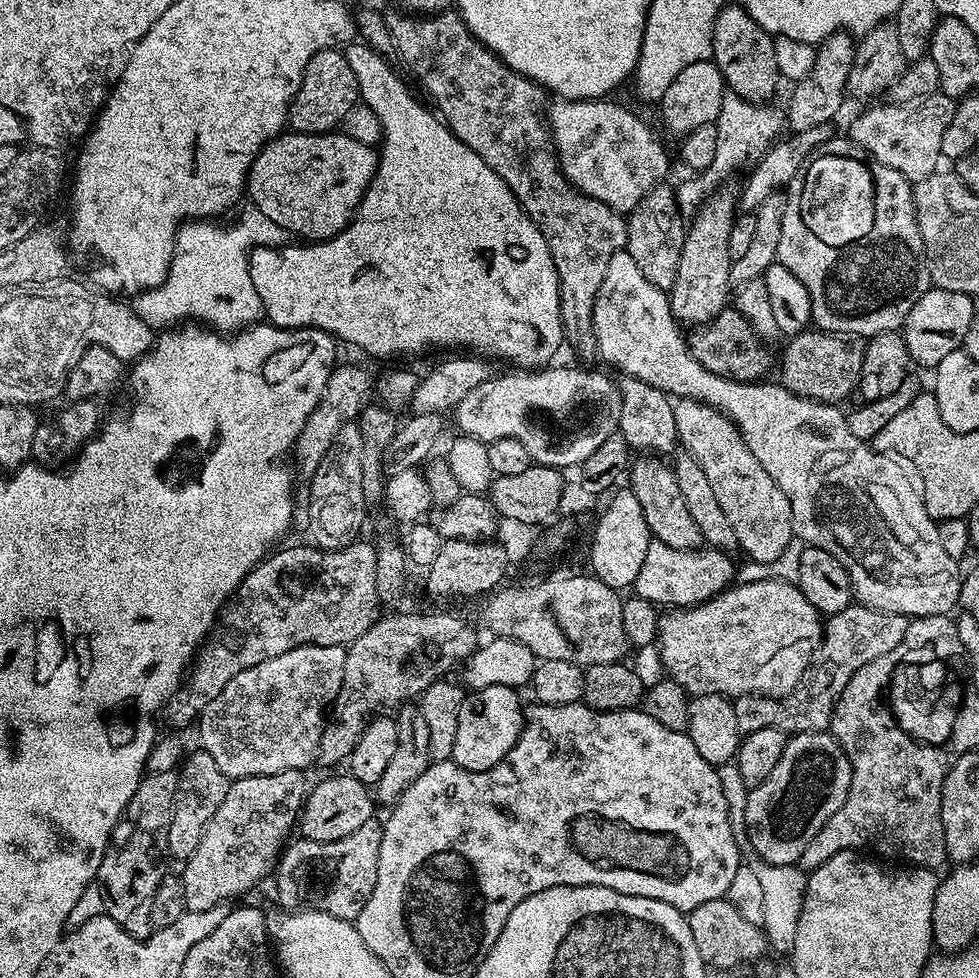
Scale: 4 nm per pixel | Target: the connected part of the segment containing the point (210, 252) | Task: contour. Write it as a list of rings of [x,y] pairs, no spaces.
[[[255,206],[247,207],[239,209],[240,217],[237,218],[236,224],[230,225],[229,228],[223,228],[220,222],[213,222],[208,218],[189,220],[181,224],[176,231],[176,253],[172,255],[168,277],[157,288],[142,292],[135,297],[136,315],[142,317],[143,320],[155,322],[157,325],[158,323],[168,324],[164,326],[193,320],[221,334],[242,332],[257,323],[264,316],[264,307],[258,298],[258,290],[254,290],[254,278],[250,278],[249,255],[254,246],[279,248],[287,245],[290,233],[282,226],[278,226],[278,222],[270,222],[270,218],[262,214],[262,210],[258,210]]]

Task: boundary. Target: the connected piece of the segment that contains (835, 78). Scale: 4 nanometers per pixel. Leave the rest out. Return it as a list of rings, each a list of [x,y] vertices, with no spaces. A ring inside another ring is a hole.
[[[837,30],[820,41],[815,49],[814,68],[806,78],[795,81],[792,92],[792,105],[788,108],[786,124],[792,132],[810,130],[819,124],[828,124],[840,112],[846,101],[850,66],[854,62],[857,41],[849,33]]]

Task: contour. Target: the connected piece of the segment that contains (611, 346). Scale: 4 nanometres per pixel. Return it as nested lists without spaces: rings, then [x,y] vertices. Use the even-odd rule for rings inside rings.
[[[617,250],[616,253],[614,253],[614,255],[610,258],[610,266],[606,266],[606,278],[602,278],[602,286],[598,290],[598,294],[596,295],[596,301],[594,302],[594,310],[592,311],[592,335],[595,336],[596,338],[596,351],[598,353],[599,359],[602,358],[605,360],[606,363],[613,364],[613,366],[616,368],[621,368],[622,370],[621,373],[623,373],[624,376],[633,376],[634,378],[638,378],[642,382],[646,382],[650,386],[654,386],[655,388],[661,388],[662,391],[668,393],[669,397],[699,400],[703,403],[709,404],[710,407],[712,408],[716,408],[717,410],[719,410],[719,412],[724,413],[724,415],[727,416],[728,419],[731,420],[733,424],[735,424],[736,429],[740,432],[740,436],[746,442],[746,446],[748,447],[750,452],[754,454],[756,458],[758,458],[758,462],[762,462],[762,466],[766,470],[766,474],[770,474],[770,478],[774,478],[774,482],[782,490],[782,494],[786,494],[786,498],[790,502],[790,510],[792,511],[792,531],[794,533],[795,539],[797,541],[803,542],[809,548],[821,548],[822,550],[826,550],[830,554],[834,554],[834,558],[838,558],[838,562],[842,562],[842,566],[846,566],[846,574],[850,574],[850,582],[852,583],[852,591],[854,593],[855,599],[859,601],[859,603],[866,605],[868,608],[877,608],[879,612],[891,612],[893,616],[907,616],[909,618],[919,618],[922,616],[942,616],[942,615],[951,613],[953,611],[951,608],[953,607],[955,609],[957,607],[957,604],[960,598],[960,581],[962,579],[962,568],[960,568],[961,565],[958,563],[957,560],[955,560],[954,558],[950,558],[950,554],[946,554],[946,550],[941,545],[940,539],[938,539],[938,523],[937,521],[933,520],[931,514],[929,514],[929,512],[926,510],[926,502],[924,501],[924,487],[922,486],[922,474],[918,474],[918,466],[914,466],[914,462],[910,462],[906,458],[902,458],[901,456],[895,455],[893,453],[876,451],[875,447],[873,447],[873,445],[869,443],[869,441],[863,440],[862,438],[854,438],[854,434],[850,434],[850,430],[848,429],[847,415],[845,415],[843,411],[840,413],[839,411],[841,409],[837,407],[837,405],[820,404],[816,400],[807,400],[806,398],[802,398],[798,394],[794,394],[792,391],[790,391],[790,389],[785,388],[783,383],[780,383],[780,382],[775,382],[776,384],[764,384],[765,382],[737,382],[734,380],[727,380],[725,376],[719,376],[718,374],[714,374],[710,370],[706,370],[706,366],[702,366],[702,362],[698,362],[697,360],[693,358],[690,351],[689,343],[685,340],[685,337],[684,337],[684,340],[682,337],[680,337],[680,332],[678,329],[676,329],[676,327],[678,327],[678,324],[672,314],[672,306],[670,303],[669,293],[665,291],[665,289],[663,288],[659,288],[658,286],[654,286],[650,282],[646,282],[646,277],[644,277],[644,275],[642,274],[642,270],[638,270],[638,262],[634,262],[634,258],[630,258],[630,254],[628,253],[627,250]],[[838,456],[842,458],[842,460],[840,460],[840,462],[842,462],[842,472],[844,472],[844,460],[850,460],[850,456],[852,456],[852,462],[854,462],[854,464],[852,464],[852,466],[848,466],[848,472],[850,472],[850,468],[854,470],[854,466],[860,466],[860,462],[862,462],[862,458],[870,458],[870,460],[866,460],[868,464],[862,464],[862,466],[866,468],[866,472],[870,472],[870,470],[872,470],[872,472],[876,472],[876,474],[874,474],[874,480],[876,480],[876,484],[872,484],[872,494],[876,492],[876,500],[878,500],[878,510],[880,510],[880,514],[884,516],[884,522],[886,522],[886,526],[888,526],[888,530],[890,530],[890,532],[894,534],[894,540],[896,540],[896,542],[890,542],[888,546],[868,546],[868,548],[864,546],[862,550],[838,550],[838,546],[834,544],[834,538],[832,538],[832,536],[828,536],[830,532],[828,532],[828,530],[820,530],[820,526],[818,526],[818,524],[814,522],[814,518],[812,518],[812,506],[814,506],[812,502],[814,502],[814,494],[816,494],[816,490],[820,488],[820,484],[826,484],[826,482],[832,482],[832,480],[838,480]]]

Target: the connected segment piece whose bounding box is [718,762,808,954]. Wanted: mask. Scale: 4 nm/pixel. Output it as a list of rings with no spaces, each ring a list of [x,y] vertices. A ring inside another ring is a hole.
[[[734,762],[719,765],[722,794],[726,794],[728,813],[730,814],[730,830],[734,830],[734,838],[740,841],[740,851],[743,863],[750,870],[754,870],[764,894],[764,922],[762,931],[766,937],[769,949],[776,952],[790,954],[794,950],[794,938],[798,934],[798,918],[802,914],[804,895],[808,889],[808,876],[799,866],[777,866],[767,864],[752,848],[752,844],[745,838],[744,823],[746,822],[746,802],[749,789],[746,782],[742,782],[742,774],[738,774],[738,766]]]

